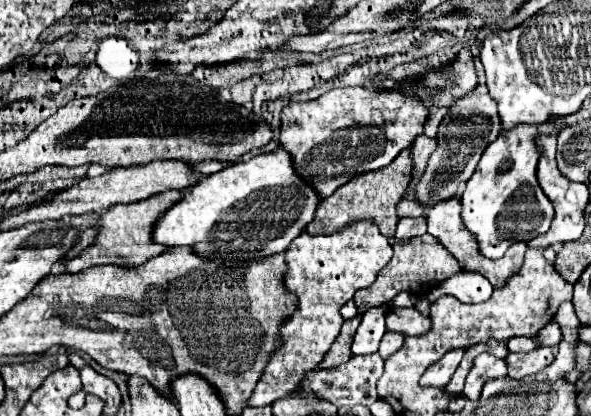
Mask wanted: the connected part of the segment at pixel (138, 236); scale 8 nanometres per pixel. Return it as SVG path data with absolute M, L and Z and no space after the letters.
M172 190L172 192L164 192L160 196L150 196L148 200L142 200L136 204L120 204L118 208L110 208L108 212L102 214L100 234L96 238L96 244L92 248L84 250L78 258L66 262L66 270L82 272L92 266L104 266L104 264L134 268L134 266L142 266L144 262L148 262L154 256L164 254L168 250L168 246L156 244L152 240L152 230L154 230L156 222L162 218L162 214L180 200L182 200L182 192Z

